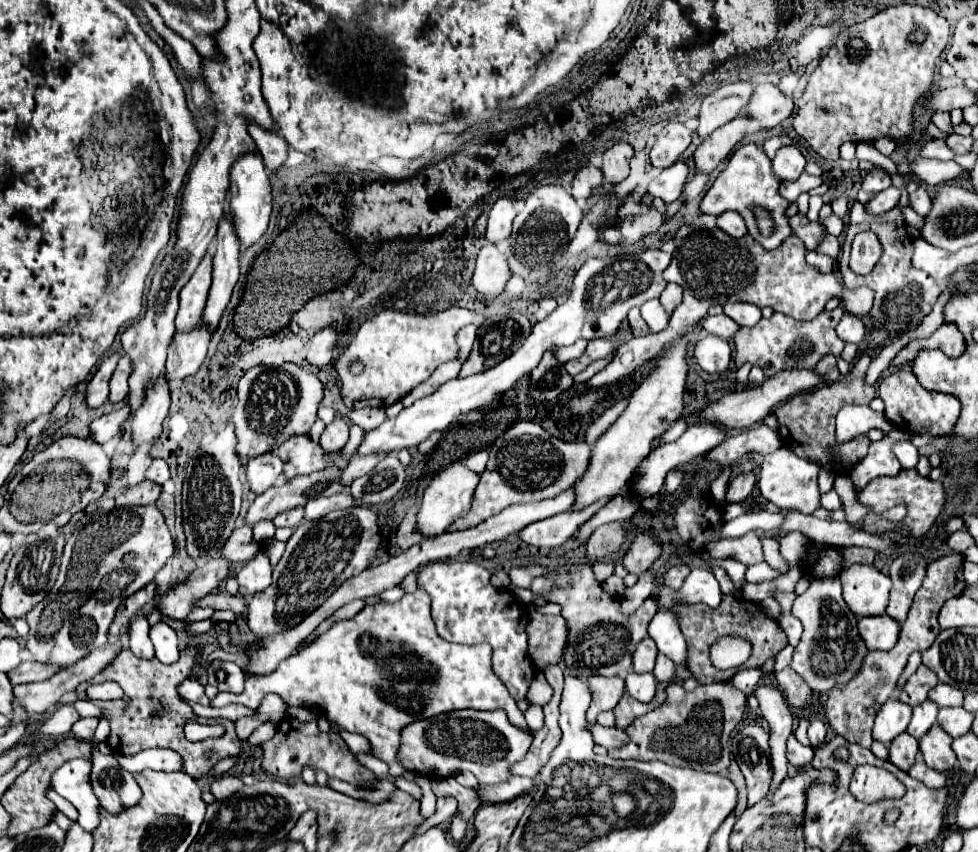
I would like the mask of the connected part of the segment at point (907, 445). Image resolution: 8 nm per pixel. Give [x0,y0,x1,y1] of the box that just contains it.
[892,441,918,469]

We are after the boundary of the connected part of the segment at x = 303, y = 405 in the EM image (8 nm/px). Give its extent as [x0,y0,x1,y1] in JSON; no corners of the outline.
[232,363,324,463]

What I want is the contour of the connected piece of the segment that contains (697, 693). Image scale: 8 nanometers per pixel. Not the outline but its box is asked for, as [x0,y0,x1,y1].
[608,681,746,773]

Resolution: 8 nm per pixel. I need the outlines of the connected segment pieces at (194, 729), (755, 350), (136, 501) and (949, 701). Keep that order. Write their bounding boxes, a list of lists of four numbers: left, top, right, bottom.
[[184,721,224,741],[734,307,844,377],[116,481,162,507],[928,683,962,707]]

